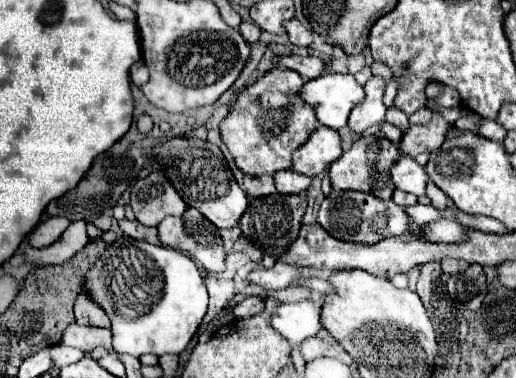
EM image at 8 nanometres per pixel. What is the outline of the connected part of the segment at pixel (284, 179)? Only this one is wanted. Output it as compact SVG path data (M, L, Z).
M281 171L273 179L275 179L275 187L281 195L295 195L295 193L311 189L311 177L299 175L295 171Z

